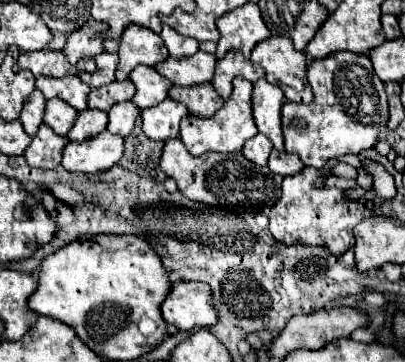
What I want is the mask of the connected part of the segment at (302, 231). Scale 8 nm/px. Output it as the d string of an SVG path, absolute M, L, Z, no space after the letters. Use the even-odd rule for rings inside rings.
M342 156L342 160L332 160L324 168L302 168L294 176L286 176L282 182L282 196L280 200L270 208L270 232L274 238L278 238L284 244L304 242L304 244L318 244L326 246L332 254L342 254L354 246L354 226L364 218L364 206L360 200L348 200L346 192L352 188L364 188L370 190L372 178L360 170L360 156ZM336 162L346 162L358 170L358 176L354 180L340 178L332 174L332 166ZM318 178L324 178L324 186L316 188L314 182Z

